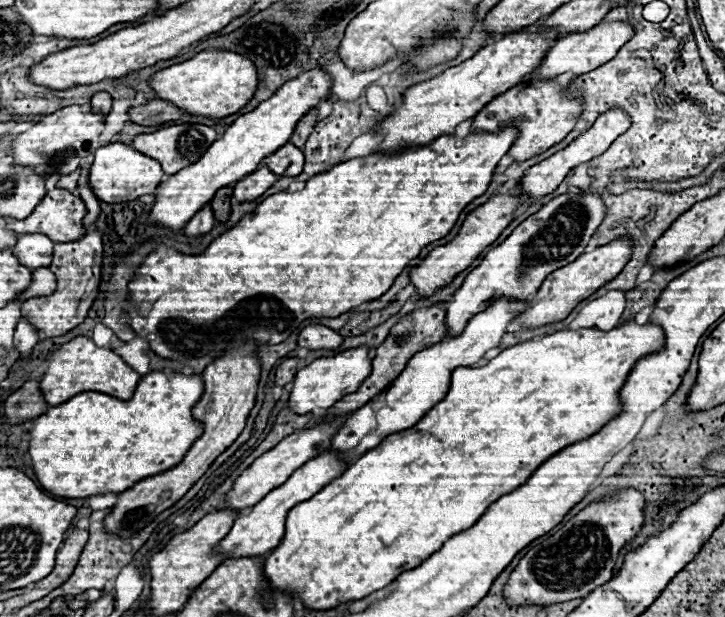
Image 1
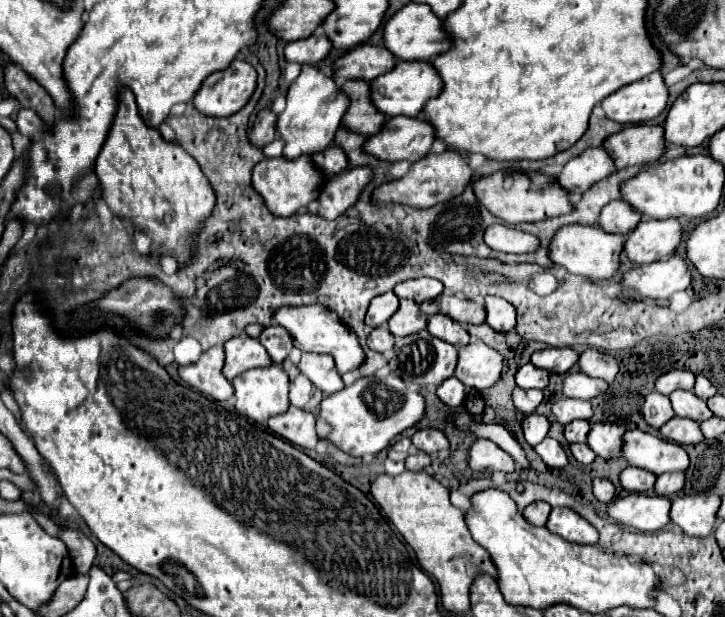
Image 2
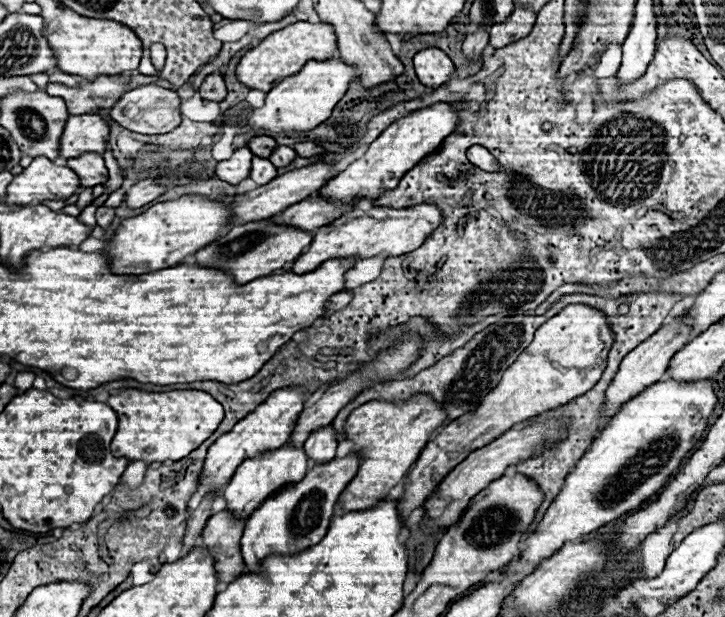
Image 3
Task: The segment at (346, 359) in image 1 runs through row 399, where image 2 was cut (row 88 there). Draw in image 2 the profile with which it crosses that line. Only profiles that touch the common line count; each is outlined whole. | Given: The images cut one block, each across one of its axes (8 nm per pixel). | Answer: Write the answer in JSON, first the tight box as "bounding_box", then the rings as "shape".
{"bounding_box":[278,64,348,158],"shape":[[[304,64],[300,76],[290,84],[286,94],[286,108],[278,116],[278,130],[286,140],[286,158],[314,154],[316,150],[324,150],[334,140],[336,130],[342,124],[342,116],[348,110],[348,96],[332,78],[334,76],[326,74],[320,64]]]}

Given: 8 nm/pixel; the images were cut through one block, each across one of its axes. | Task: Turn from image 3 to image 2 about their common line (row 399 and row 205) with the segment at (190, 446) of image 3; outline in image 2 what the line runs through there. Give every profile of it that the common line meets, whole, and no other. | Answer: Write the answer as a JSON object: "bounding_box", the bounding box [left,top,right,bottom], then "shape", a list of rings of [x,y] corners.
{"bounding_box":[94,88,216,264],"shape":[[[130,88],[118,94],[116,116],[96,158],[94,172],[110,210],[116,216],[130,218],[154,240],[150,252],[174,252],[178,264],[190,258],[190,240],[216,202],[212,186],[208,186],[196,160],[178,142],[164,140],[156,128],[144,122]]]}

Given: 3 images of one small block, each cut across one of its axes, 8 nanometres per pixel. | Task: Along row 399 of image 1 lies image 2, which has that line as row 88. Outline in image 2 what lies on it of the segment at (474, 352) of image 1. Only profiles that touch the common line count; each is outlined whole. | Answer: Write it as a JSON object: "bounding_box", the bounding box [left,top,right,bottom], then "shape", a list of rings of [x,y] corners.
{"bounding_box":[372,60,444,118],"shape":[[[398,60],[394,70],[390,70],[388,74],[382,74],[380,78],[372,80],[372,100],[376,104],[376,108],[380,112],[384,112],[388,118],[396,116],[396,114],[410,114],[410,116],[418,116],[426,102],[436,98],[436,94],[440,94],[444,88],[444,82],[438,74],[438,70],[432,66],[432,62],[404,62]]]}

